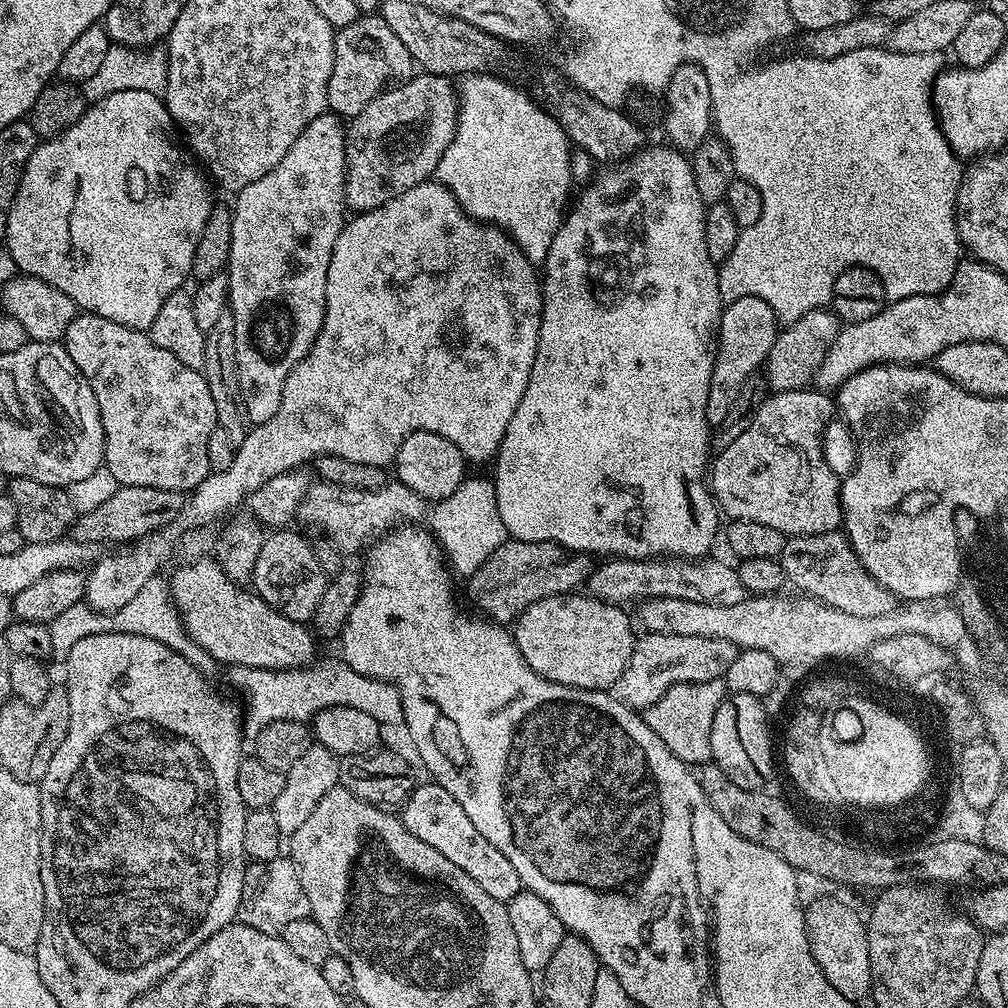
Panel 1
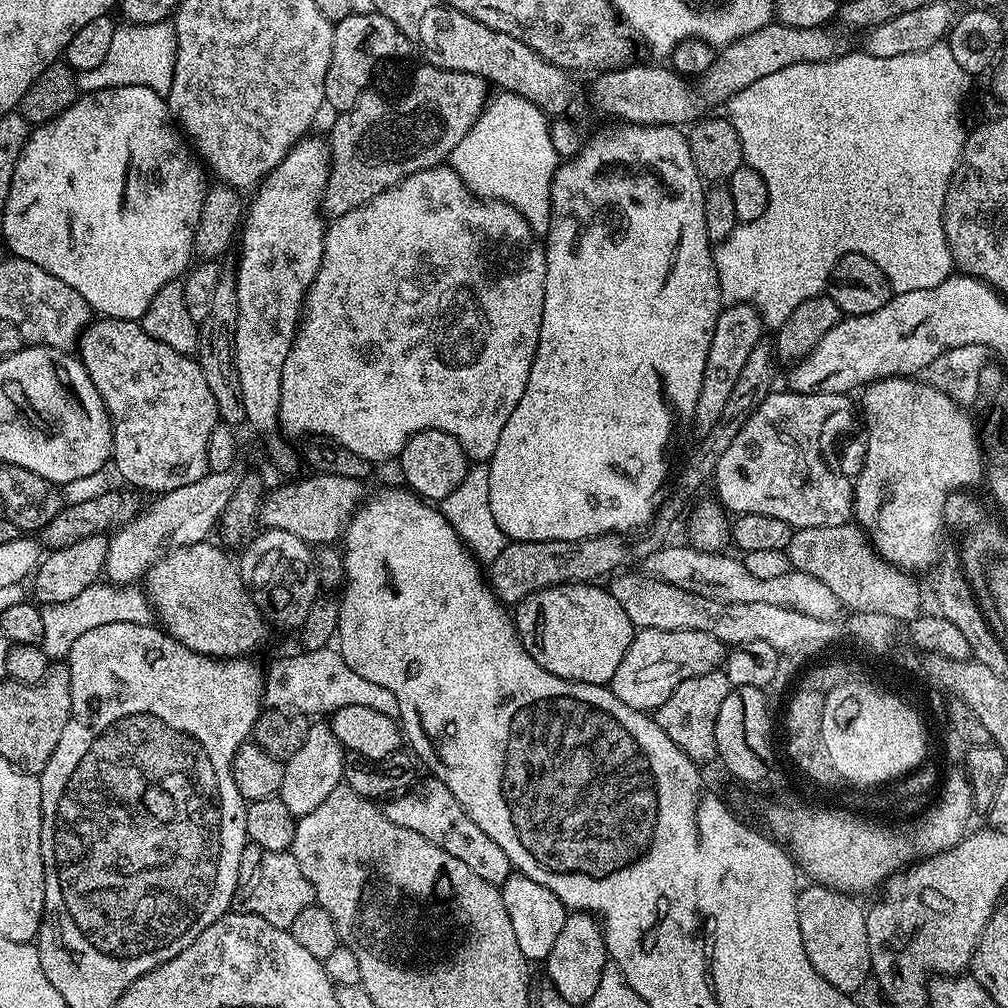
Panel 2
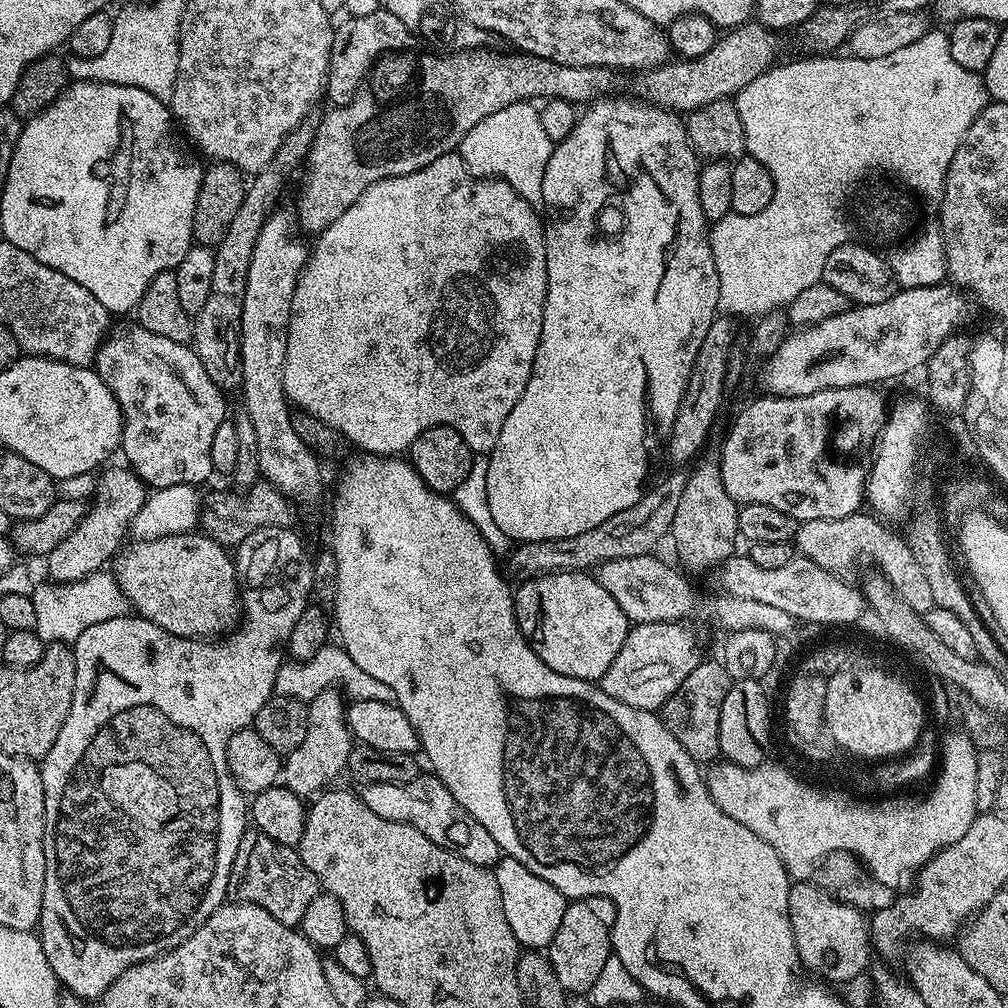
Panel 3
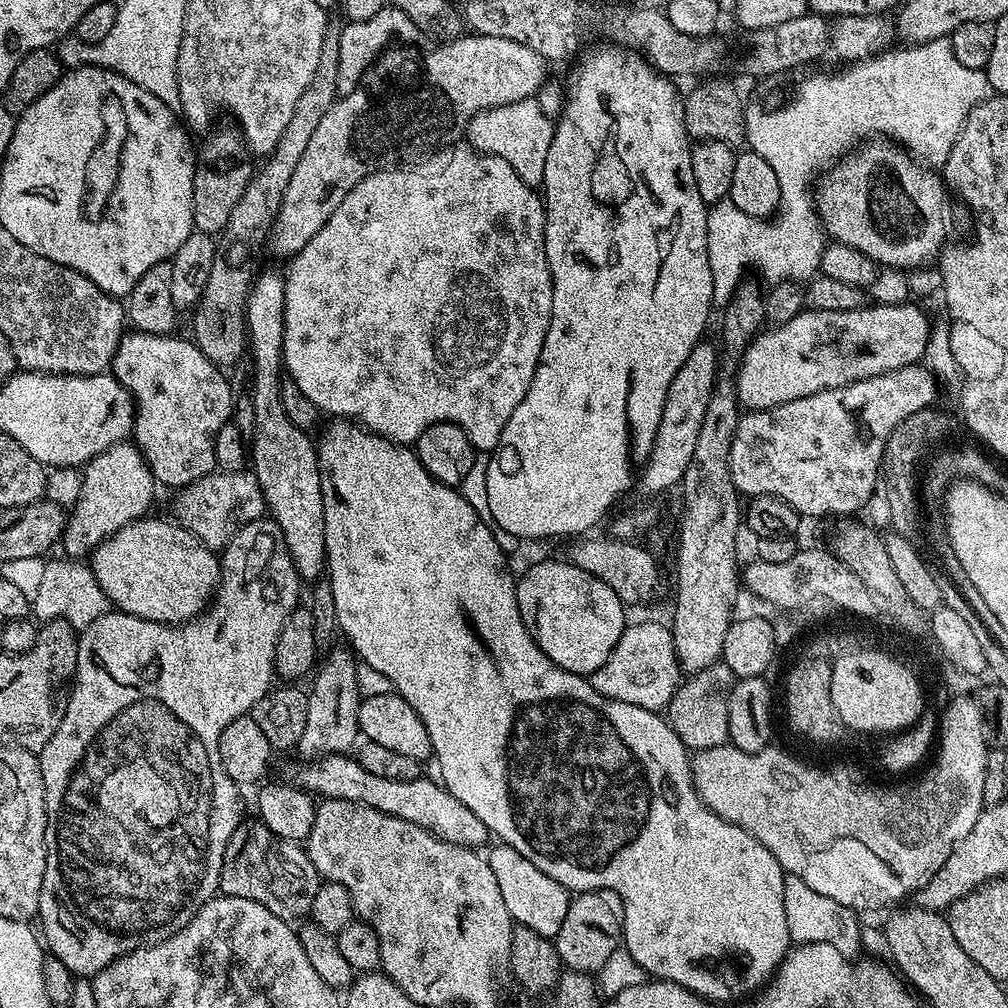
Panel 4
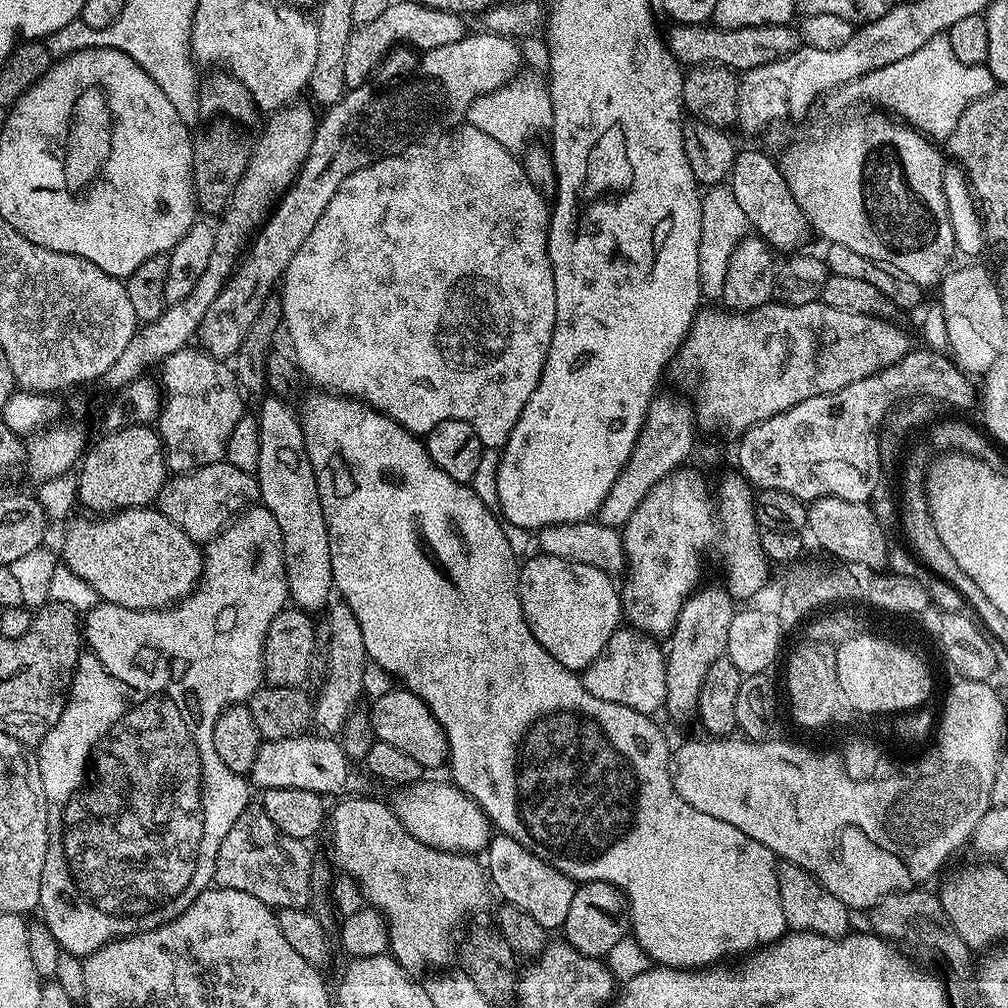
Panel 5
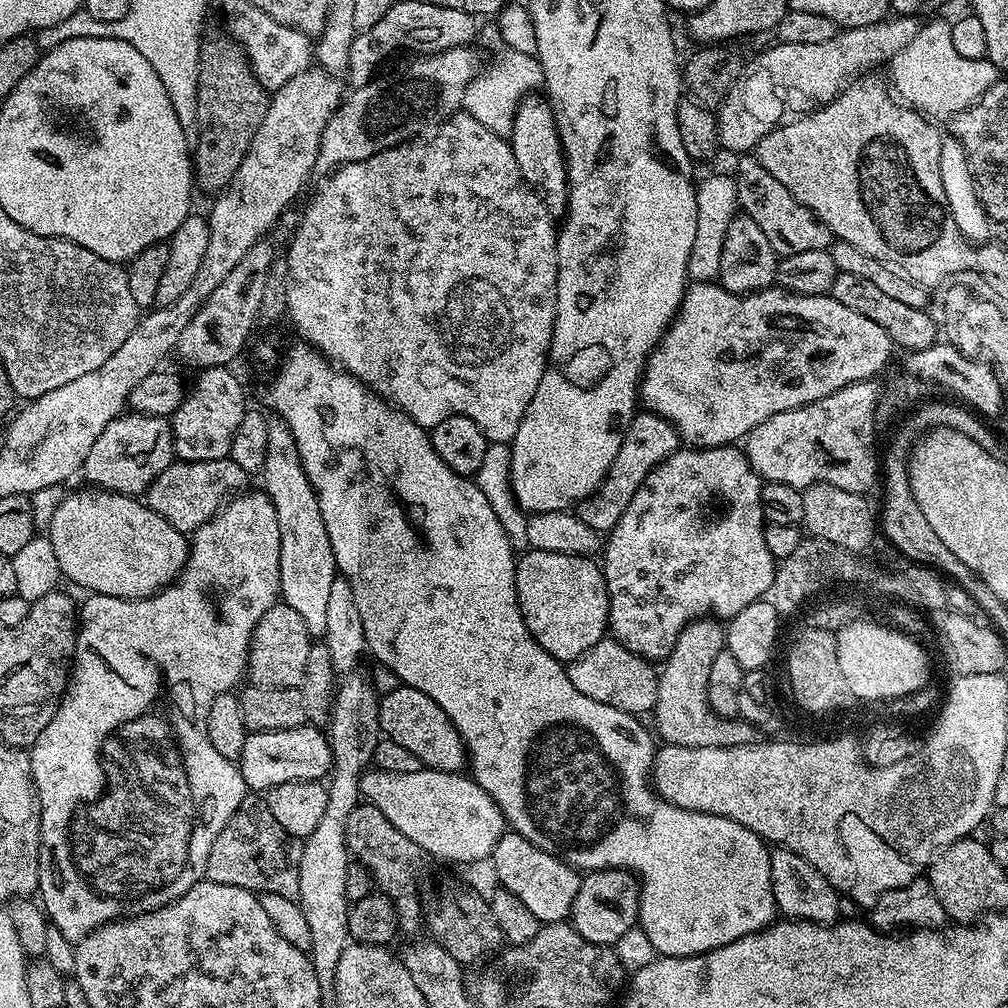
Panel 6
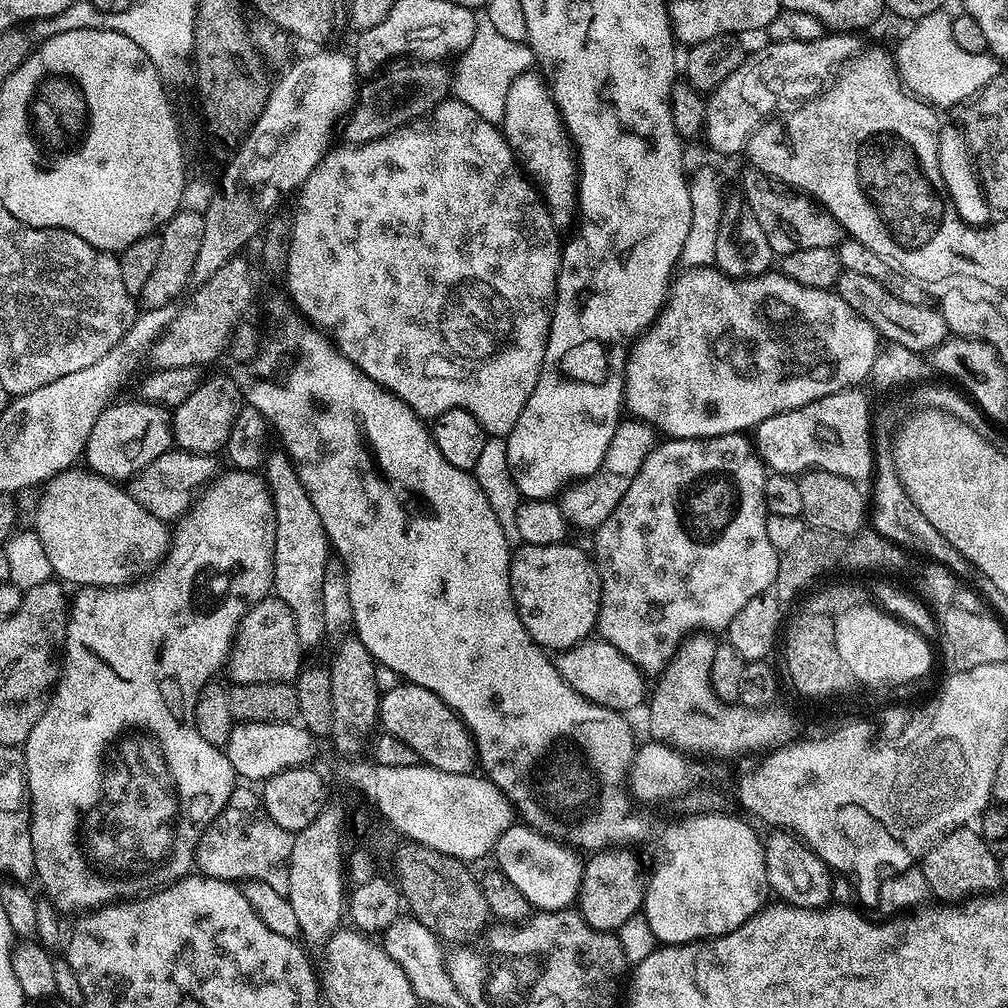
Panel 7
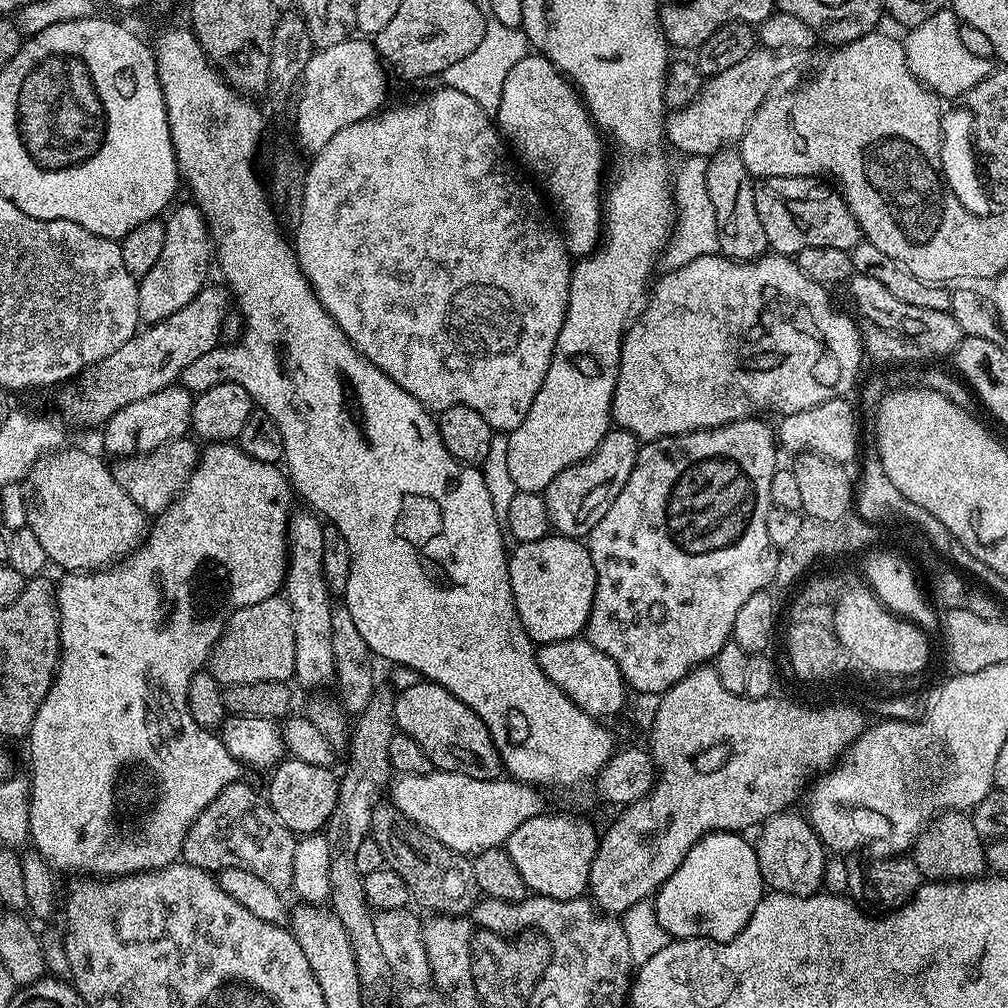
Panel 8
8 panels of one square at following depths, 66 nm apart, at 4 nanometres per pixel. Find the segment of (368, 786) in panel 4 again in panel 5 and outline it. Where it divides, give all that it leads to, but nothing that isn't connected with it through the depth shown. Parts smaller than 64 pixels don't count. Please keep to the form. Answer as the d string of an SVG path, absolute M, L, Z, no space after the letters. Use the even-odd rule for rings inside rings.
M328 734L308 735L264 740L250 771L251 783L255 787L257 784L260 790L306 790L316 792L321 798L344 798L349 794L363 793L365 773L344 753L341 741Z

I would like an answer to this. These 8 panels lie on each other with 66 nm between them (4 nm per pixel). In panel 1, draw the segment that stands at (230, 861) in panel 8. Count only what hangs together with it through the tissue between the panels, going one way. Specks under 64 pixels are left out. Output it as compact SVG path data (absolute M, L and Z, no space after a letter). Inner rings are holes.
M291 859L255 861L245 867L242 898L236 911L239 923L254 926L254 930L280 934L290 922L309 916L310 898L306 898L306 890L302 890L302 878L298 878L298 870Z

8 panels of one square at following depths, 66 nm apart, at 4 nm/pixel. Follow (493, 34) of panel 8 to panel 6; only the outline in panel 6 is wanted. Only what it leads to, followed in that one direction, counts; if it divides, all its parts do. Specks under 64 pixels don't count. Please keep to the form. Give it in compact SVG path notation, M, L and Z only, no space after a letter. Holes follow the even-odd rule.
M509 50L502 51L500 57L488 69L477 71L466 86L462 101L463 111L469 112L486 130L508 138L512 134L512 123L516 108L525 96L535 93L543 85L542 66L535 56Z

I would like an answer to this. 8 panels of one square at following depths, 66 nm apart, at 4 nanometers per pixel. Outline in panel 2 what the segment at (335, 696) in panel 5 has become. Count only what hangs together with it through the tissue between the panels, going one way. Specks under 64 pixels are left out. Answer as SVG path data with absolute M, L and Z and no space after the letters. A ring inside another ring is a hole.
M309 723L306 742L294 750L294 754L286 761L282 784L278 797L285 804L286 809L295 818L310 814L310 810L322 806L330 790L341 787L344 778L344 757L346 750L338 742L331 723Z

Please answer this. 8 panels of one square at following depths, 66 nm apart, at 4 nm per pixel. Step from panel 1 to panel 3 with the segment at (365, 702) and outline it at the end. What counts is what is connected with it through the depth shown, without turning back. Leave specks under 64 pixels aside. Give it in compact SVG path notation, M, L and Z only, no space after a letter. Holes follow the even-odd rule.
M329 642L308 660L288 660L281 664L275 676L275 693L281 696L294 697L305 702L317 697L328 688L339 688L351 701L380 701L395 703L396 695L390 686L384 685L378 678L371 677L366 670L361 670L354 660L340 645Z

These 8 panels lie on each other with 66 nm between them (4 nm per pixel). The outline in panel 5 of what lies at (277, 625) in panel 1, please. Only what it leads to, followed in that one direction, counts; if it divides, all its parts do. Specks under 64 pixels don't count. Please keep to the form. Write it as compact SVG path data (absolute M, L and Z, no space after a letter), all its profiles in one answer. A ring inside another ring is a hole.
M155 507L147 508L124 508L121 512L101 515L99 518L88 518L92 520L72 520L68 524L68 529L64 532L64 556L62 552L62 564L73 571L74 574L82 578L83 582L88 583L94 591L97 592L99 599L106 604L117 604L118 606L126 606L134 610L150 610L151 608L167 608L171 605L180 603L195 590L197 584L200 583L200 575L204 573L204 553L201 545L197 541L191 540L185 532L178 526L174 526L174 522L170 522L170 518L166 518Z

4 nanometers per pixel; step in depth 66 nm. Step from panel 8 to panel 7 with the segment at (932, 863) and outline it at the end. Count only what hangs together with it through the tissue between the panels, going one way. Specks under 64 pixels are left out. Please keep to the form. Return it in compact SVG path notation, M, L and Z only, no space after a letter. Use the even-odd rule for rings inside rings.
M975 827L956 828L941 836L927 852L918 867L926 874L928 891L940 902L963 902L969 896L992 894L1001 887L1000 862L986 846L983 835Z

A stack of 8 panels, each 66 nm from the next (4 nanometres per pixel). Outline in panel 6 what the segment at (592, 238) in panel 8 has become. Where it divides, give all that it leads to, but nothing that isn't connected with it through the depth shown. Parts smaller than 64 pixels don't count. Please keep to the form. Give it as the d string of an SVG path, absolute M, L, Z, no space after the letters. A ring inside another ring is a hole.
M529 94L520 101L514 114L512 134L510 137L512 153L518 162L518 170L532 191L537 192L540 201L548 207L553 218L563 217L568 210L568 166L564 159L564 147L560 144L560 135L556 129L556 119L552 113L552 105L540 94Z

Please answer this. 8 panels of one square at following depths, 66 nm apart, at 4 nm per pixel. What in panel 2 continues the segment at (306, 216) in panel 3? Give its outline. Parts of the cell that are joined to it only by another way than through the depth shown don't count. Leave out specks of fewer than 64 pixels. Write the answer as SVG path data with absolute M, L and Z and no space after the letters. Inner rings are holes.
M360 93L358 102L349 112L341 112L332 124L332 136L327 137L328 149L332 151L332 169L324 191L323 211L329 217L335 218L370 202L378 194L400 181L400 172L408 176L416 172L416 164L408 164L408 168L400 168L400 164L388 164L388 168L360 168L356 164L356 140L360 140L360 132L372 124L380 116L380 108L376 108L376 96Z

